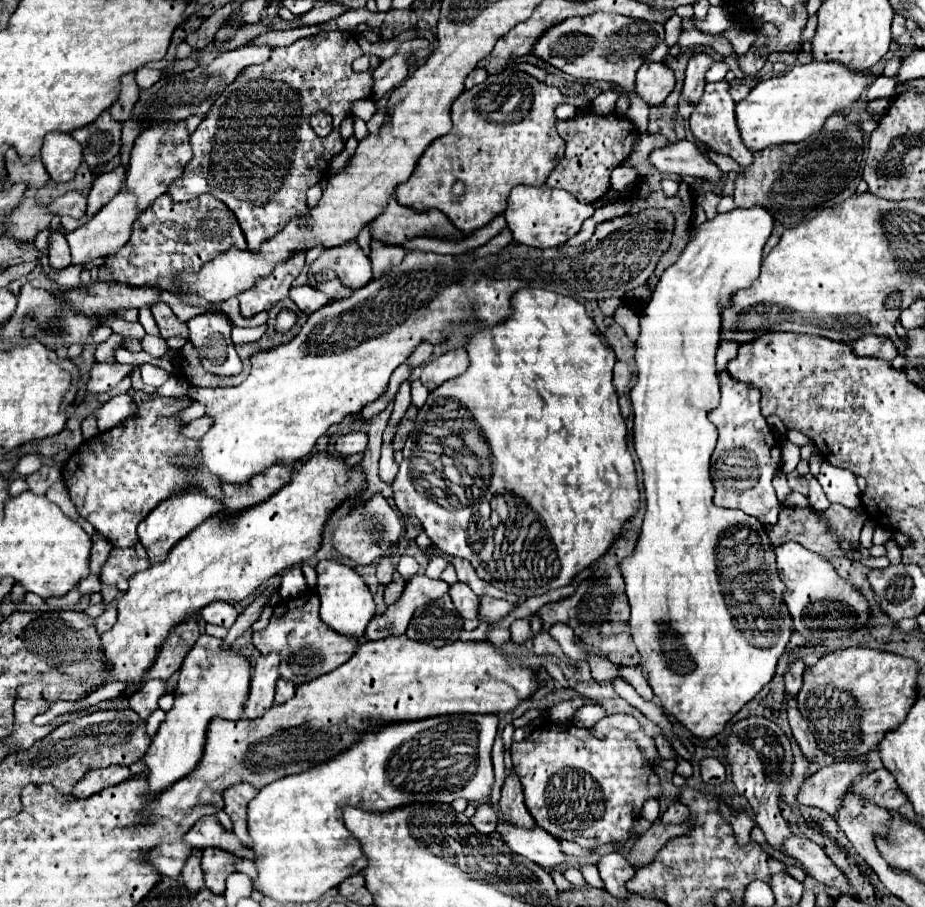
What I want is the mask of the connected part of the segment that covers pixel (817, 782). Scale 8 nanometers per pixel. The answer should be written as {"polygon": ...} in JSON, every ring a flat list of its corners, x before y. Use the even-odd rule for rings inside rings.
{"polygon":[[859,760,833,762,803,782,797,800,805,806,817,806,827,814,837,816,837,808,843,802,843,794,847,794,849,786,857,776,863,774,863,770,865,764]]}

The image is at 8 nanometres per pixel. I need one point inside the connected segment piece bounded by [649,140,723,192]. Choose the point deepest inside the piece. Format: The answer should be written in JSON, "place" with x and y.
{"place":[682,157]}

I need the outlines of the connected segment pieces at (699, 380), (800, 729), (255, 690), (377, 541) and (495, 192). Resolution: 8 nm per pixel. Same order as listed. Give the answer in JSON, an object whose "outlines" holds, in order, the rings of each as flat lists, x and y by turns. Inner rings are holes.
{"outlines":[[[761,204,751,206,751,208,735,208,731,212,723,212,717,214,713,220,707,220,699,226,693,228,693,238,687,242,685,250,681,252,679,260,675,264,671,264,663,274,661,280,653,292,651,302,645,306,643,316,641,316,641,334,635,342,635,364,637,364,637,384,631,388,631,404,633,404,633,444,635,444,635,452,639,456,641,468,643,468,643,486,645,486,645,502,647,502,647,510,645,510,645,518,641,524,641,532,637,538,637,544,633,548,633,554,629,554,627,558,623,558,623,562,619,564,623,580,625,580,625,592,629,598,629,606,631,606,631,618,629,618,629,626,631,626,631,634,635,640,635,646,641,654,641,662,639,668,643,670,643,676,647,678,649,686,653,688,655,696,659,698,661,706,665,712,673,714,687,730,691,730,695,736,699,738,711,738,715,734,719,734,725,726,725,722,731,720,731,716,735,712,739,712,775,674,777,668,777,660,779,656,785,652,785,646,793,634,793,620,791,614,787,612,787,604,783,600,783,592,785,592,785,584,781,582,779,574,775,574,777,578,773,578,773,586,767,584,767,576,771,576,771,572,767,572,767,564,771,564,771,560,775,560,773,554,773,546,767,538,767,534,763,532,763,540,757,542,755,550,749,554,749,548,745,550,745,546,735,548,733,550,733,562,719,562,719,574,717,574,717,542,721,538,723,532,733,532,737,528,737,524,749,524,751,528,755,528,753,524,759,524,755,518,747,516,741,510,733,510,733,508,719,508,713,504,713,484,711,484,711,474,709,474,709,460,711,454,715,450,715,442,717,442,717,430,715,426,707,420,707,412,711,408,715,408,719,404,719,384,717,384,717,368,715,368,715,352,719,346,719,330,721,330,721,314,719,314,719,306,727,304,729,296,733,292,737,292,739,288,747,288,757,276,759,276,759,268,761,268,761,252,763,246,767,242,767,238,771,236,773,230,773,216,771,212,767,212]],[[785,696,787,700,787,712,789,712,789,724,791,724,791,730,793,730,793,736,803,752,803,756,807,760,815,760,817,756,817,744,815,744,815,738,807,726,807,720,801,716,801,712,797,710,797,702,795,698,789,698]],[[261,654,251,668,251,690,245,706,247,718,259,718,273,706,273,692,279,680,279,654]],[[377,492,369,500,361,500,357,506,351,508,347,516,339,520,333,532,333,546,341,556,353,560,355,564,369,566,381,560,383,556,389,556,391,548,397,544,399,538,401,538,401,520,389,506,389,502,383,498,383,494]],[[505,70,501,74,489,76,485,82,465,90,453,104,453,128,449,134,433,140,431,146,419,158,415,172,411,178,395,188,395,196,399,204,411,208,439,208,449,216,449,220,463,234,473,234,477,228,489,224,497,214,501,214,507,206,507,196,517,184,543,186,555,164,565,154,565,140,559,136,555,128,555,108,559,104,569,103,575,107,589,106,591,102,581,96,569,97,561,94,557,86,549,86,533,78,531,74,519,70],[455,180,465,182,465,196,453,198,451,186]]]}

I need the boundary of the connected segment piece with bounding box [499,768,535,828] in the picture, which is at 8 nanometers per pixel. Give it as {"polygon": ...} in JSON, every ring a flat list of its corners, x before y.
{"polygon":[[511,768,509,776,505,776,505,782,501,786,499,808,505,816,505,820,509,820,517,826,523,826,523,828,535,828,535,820,523,802,523,788,521,788,519,776,513,768]]}

